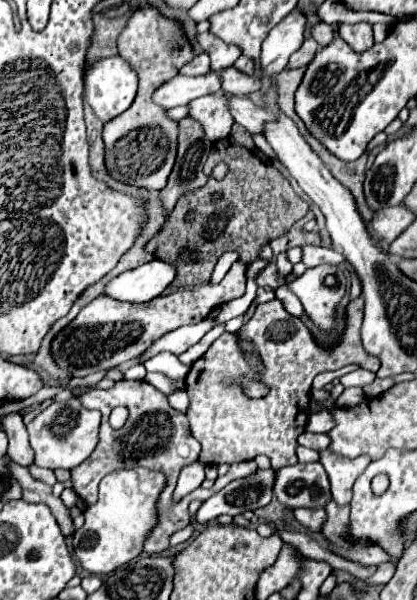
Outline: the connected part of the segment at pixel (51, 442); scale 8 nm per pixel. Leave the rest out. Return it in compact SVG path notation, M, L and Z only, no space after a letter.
M71 398L67 402L53 402L27 424L29 442L35 452L35 464L51 470L57 470L57 468L71 470L79 466L89 458L89 454L97 444L99 424L101 424L101 414L97 410L85 410L83 406L79 406L77 398Z

